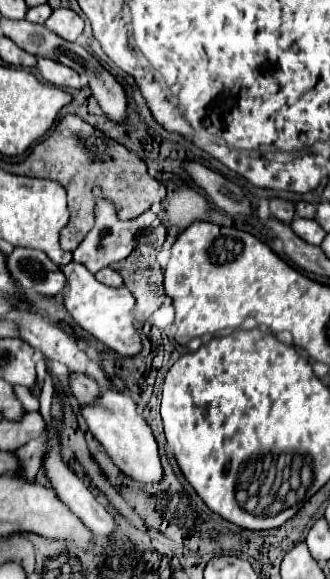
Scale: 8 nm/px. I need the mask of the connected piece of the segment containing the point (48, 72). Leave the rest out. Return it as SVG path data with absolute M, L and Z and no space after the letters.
M38 57L38 71L48 83L52 83L56 87L74 87L74 89L82 87L80 75L62 63Z

